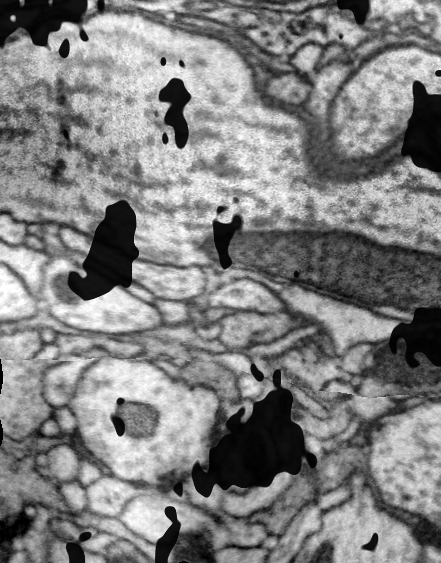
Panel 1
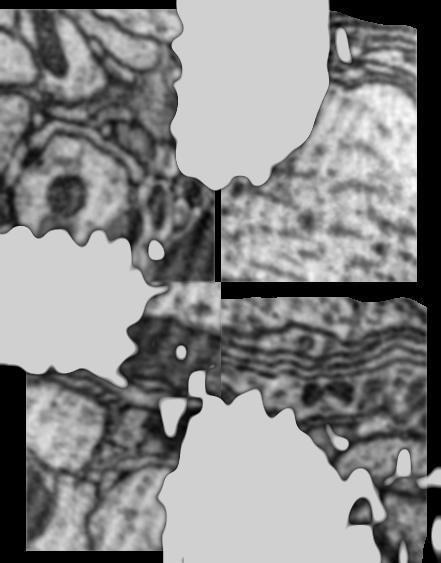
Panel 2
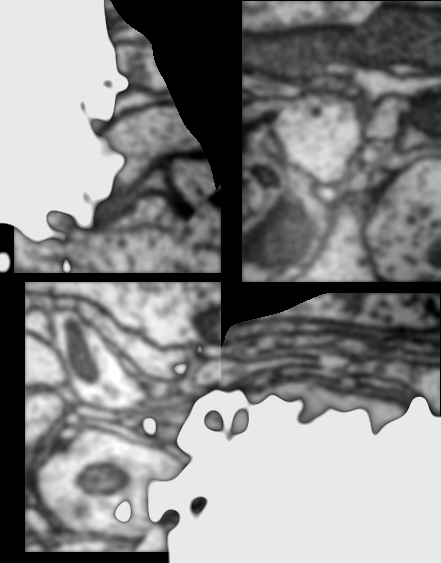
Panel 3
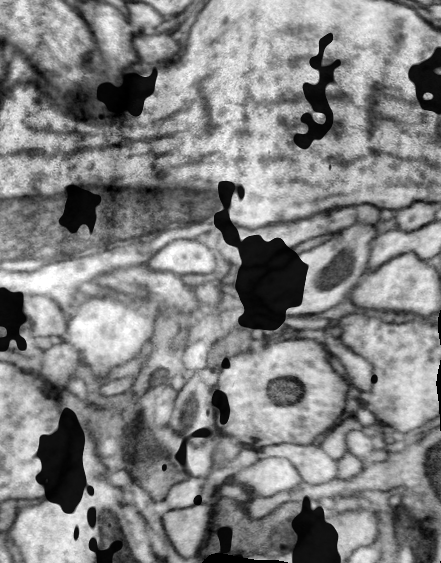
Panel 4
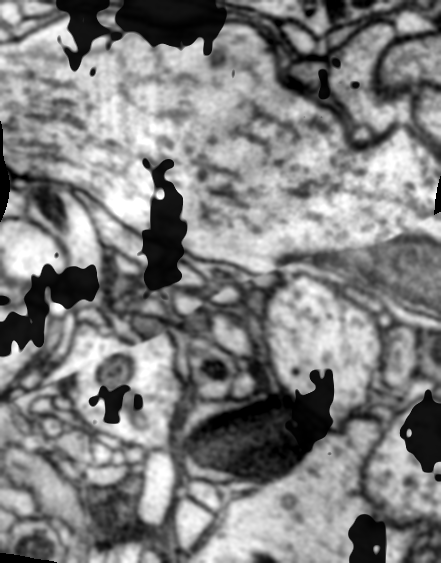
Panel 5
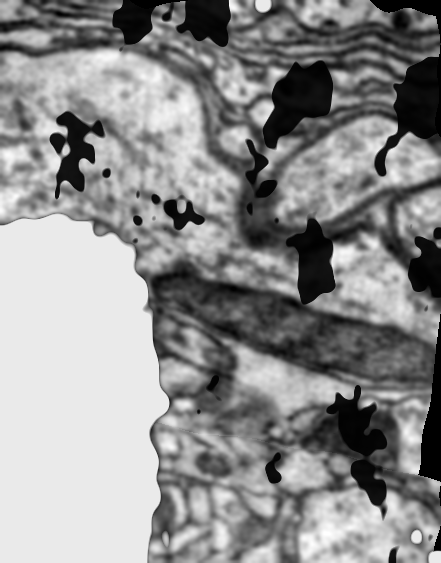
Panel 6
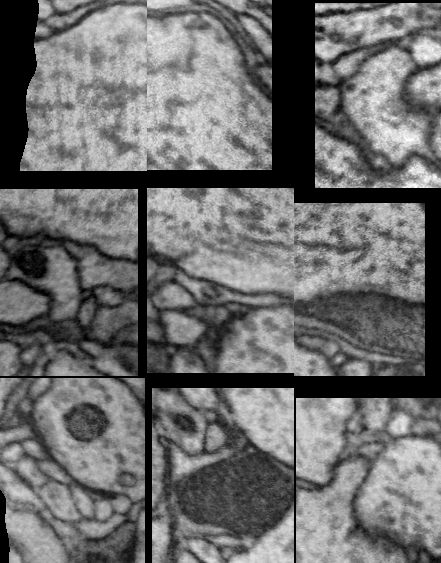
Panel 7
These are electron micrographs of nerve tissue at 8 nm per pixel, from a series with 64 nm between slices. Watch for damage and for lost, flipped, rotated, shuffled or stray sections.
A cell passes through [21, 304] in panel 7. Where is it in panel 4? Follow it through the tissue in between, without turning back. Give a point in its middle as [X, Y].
[400, 284]

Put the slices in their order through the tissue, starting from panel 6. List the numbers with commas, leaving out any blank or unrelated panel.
6, 1, 4, 3, 2, 5, 7

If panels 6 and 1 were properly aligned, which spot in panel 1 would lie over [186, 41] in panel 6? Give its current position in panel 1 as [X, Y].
[208, 11]

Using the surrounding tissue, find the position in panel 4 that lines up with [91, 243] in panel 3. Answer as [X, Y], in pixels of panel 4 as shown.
[93, 133]

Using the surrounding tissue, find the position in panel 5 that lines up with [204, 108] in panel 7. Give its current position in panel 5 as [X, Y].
[231, 117]

